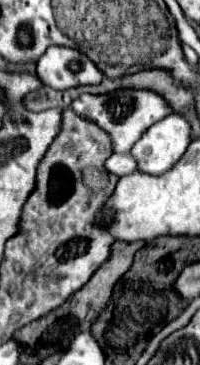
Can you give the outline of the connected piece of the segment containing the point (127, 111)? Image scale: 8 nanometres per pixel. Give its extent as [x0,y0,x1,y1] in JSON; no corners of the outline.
[72,91,170,153]

